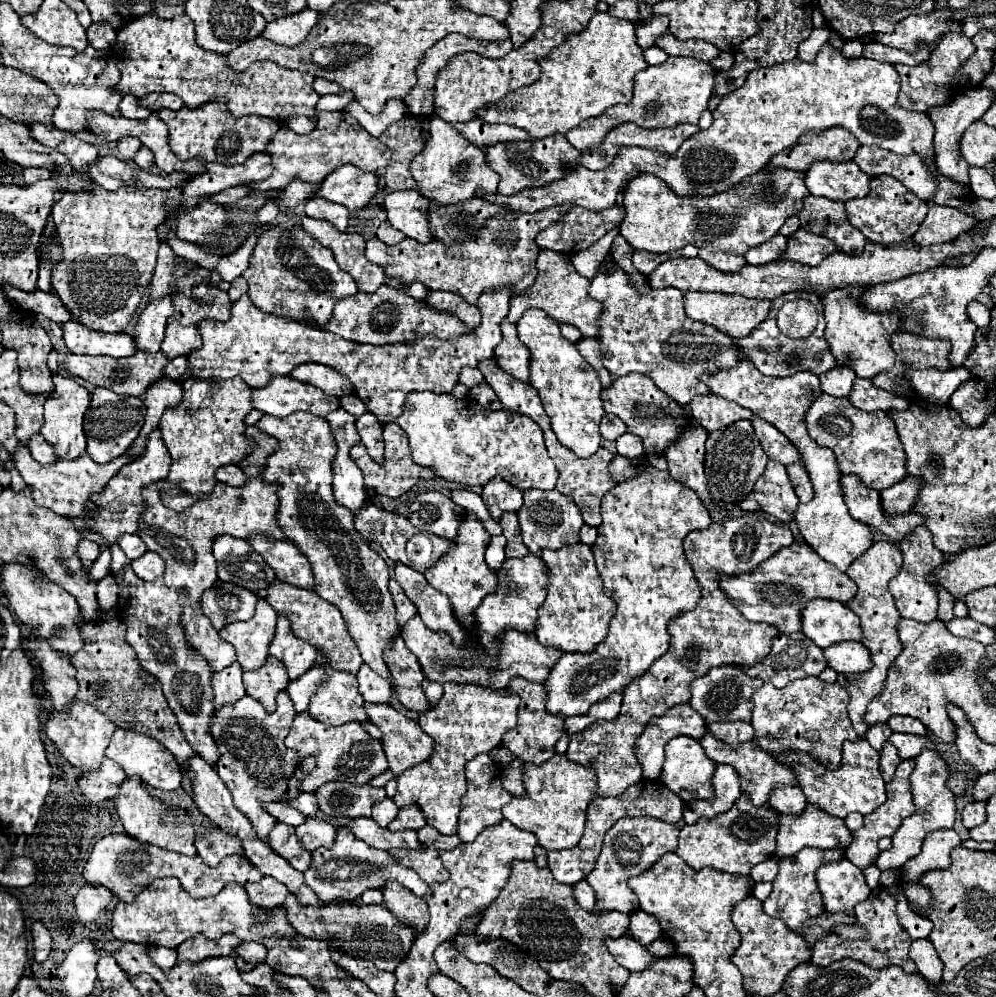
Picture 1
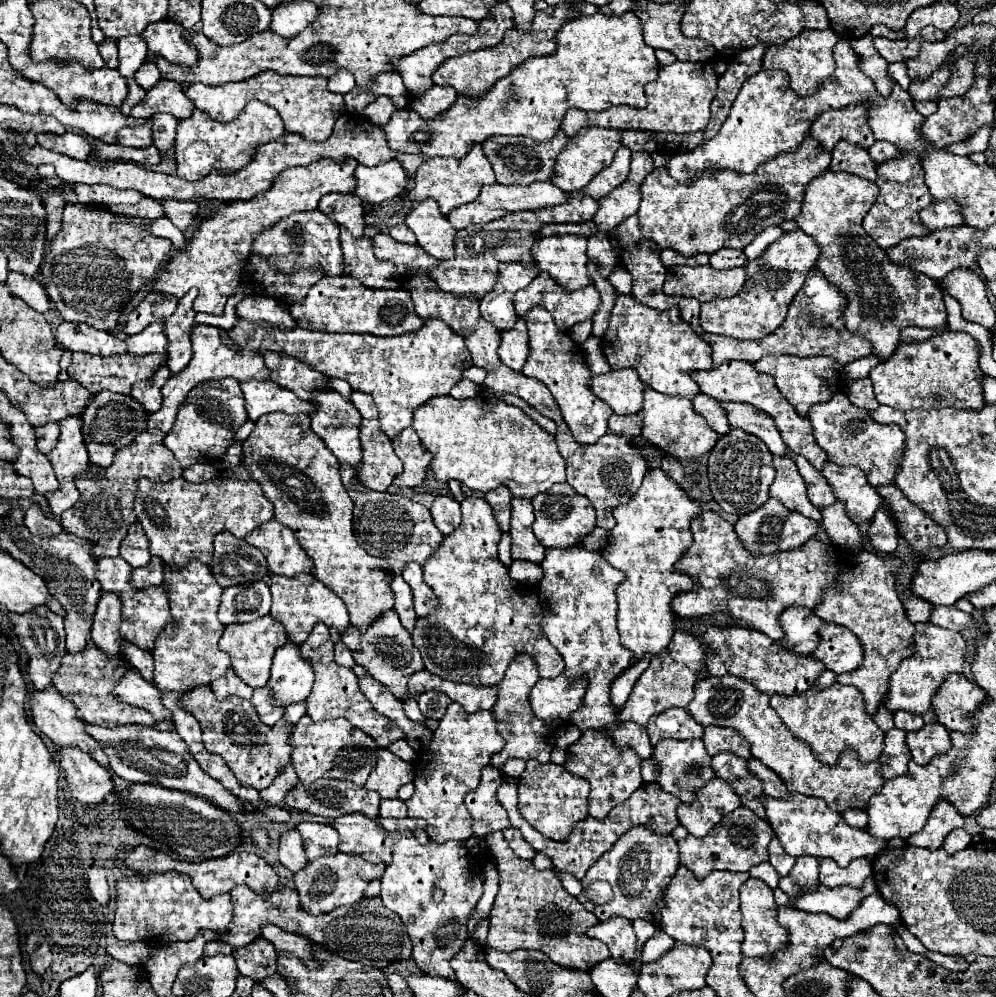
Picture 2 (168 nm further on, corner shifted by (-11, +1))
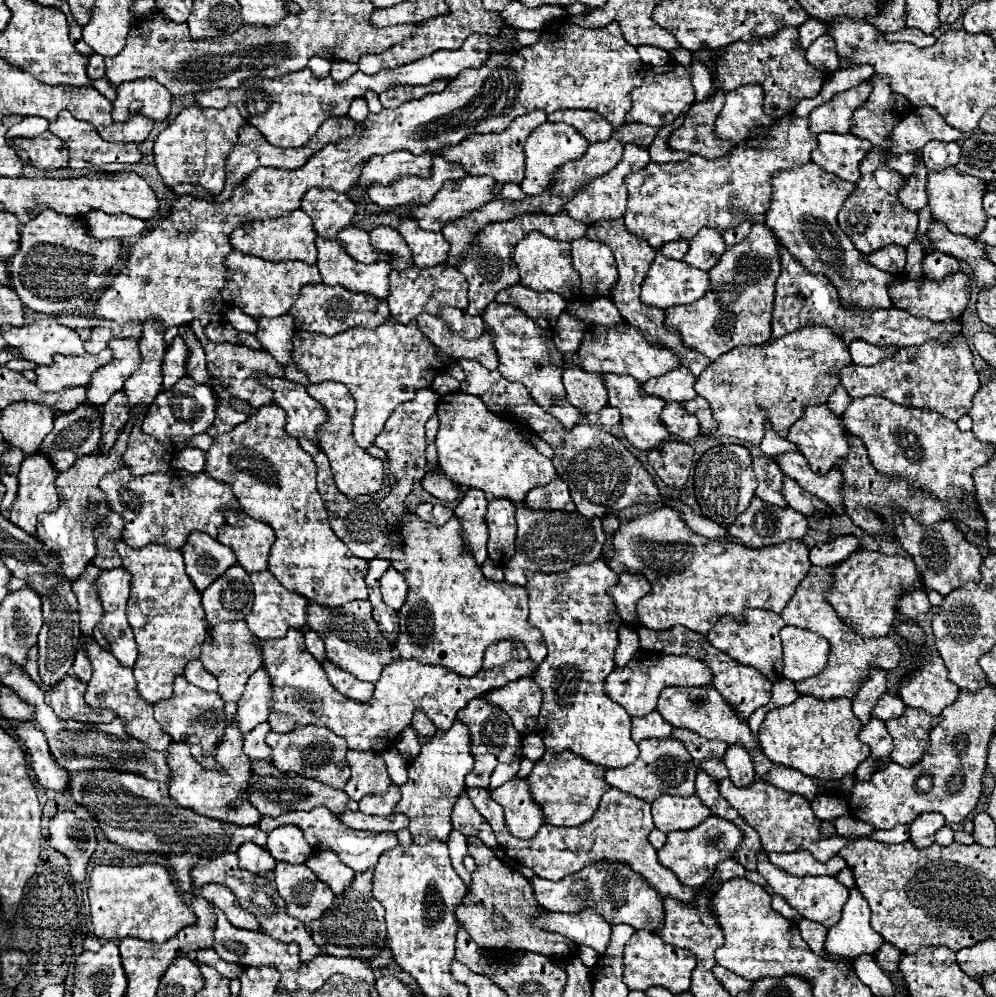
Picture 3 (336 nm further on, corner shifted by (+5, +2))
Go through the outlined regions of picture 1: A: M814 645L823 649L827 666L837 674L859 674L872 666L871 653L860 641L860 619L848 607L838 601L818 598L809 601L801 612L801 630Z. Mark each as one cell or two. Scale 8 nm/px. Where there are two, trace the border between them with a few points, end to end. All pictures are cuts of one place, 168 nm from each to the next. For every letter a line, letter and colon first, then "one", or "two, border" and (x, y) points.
A: two, border (859, 640), (841, 640), (830, 644), (823, 650)

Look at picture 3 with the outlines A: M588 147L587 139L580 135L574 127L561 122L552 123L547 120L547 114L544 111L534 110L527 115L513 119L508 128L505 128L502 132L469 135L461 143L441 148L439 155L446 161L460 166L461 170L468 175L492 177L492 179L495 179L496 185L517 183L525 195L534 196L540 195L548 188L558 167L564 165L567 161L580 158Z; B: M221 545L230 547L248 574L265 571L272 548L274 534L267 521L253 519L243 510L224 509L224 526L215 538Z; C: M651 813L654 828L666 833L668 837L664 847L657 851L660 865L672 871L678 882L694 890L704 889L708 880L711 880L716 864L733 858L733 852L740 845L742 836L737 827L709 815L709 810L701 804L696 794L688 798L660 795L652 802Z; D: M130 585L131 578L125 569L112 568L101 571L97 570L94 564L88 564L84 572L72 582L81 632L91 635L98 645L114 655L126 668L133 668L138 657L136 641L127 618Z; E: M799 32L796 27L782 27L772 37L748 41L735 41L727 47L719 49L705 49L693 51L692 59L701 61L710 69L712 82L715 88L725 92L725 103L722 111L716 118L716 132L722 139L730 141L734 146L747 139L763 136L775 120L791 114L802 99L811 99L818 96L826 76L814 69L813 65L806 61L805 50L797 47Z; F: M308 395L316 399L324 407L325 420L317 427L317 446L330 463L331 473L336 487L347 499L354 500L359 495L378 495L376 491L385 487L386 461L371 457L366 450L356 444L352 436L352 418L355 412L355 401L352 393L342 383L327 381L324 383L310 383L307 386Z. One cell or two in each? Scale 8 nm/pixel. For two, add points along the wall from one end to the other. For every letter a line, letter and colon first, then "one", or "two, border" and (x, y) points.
A: two, border (547, 120), (542, 122), (526, 138), (522, 147), (524, 155), (523, 178), (518, 183)
B: one
C: two, border (709, 816), (687, 830), (672, 830), (667, 834)
D: two, border (101, 571), (95, 578), (95, 586), (102, 612), (91, 634)
E: two, border (725, 92), (744, 84), (759, 85), (763, 90), (763, 112), (774, 120)
F: one

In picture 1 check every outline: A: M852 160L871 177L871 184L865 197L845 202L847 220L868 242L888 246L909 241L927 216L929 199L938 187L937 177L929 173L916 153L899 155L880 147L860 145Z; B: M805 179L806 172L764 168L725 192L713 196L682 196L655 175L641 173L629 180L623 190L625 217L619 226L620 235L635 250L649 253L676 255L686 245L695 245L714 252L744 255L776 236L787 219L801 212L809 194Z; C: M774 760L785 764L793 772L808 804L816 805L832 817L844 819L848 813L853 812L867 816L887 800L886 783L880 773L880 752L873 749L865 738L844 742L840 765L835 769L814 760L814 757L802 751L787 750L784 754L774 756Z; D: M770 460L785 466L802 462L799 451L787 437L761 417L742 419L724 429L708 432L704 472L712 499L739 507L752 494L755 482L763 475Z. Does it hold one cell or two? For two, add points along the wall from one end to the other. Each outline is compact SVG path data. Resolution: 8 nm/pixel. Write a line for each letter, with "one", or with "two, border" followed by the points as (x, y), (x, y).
A: two, border (871, 178), (881, 174), (894, 176), (909, 190), (928, 202)
B: one
C: one
D: two, border (748, 419), (762, 450), (770, 459)

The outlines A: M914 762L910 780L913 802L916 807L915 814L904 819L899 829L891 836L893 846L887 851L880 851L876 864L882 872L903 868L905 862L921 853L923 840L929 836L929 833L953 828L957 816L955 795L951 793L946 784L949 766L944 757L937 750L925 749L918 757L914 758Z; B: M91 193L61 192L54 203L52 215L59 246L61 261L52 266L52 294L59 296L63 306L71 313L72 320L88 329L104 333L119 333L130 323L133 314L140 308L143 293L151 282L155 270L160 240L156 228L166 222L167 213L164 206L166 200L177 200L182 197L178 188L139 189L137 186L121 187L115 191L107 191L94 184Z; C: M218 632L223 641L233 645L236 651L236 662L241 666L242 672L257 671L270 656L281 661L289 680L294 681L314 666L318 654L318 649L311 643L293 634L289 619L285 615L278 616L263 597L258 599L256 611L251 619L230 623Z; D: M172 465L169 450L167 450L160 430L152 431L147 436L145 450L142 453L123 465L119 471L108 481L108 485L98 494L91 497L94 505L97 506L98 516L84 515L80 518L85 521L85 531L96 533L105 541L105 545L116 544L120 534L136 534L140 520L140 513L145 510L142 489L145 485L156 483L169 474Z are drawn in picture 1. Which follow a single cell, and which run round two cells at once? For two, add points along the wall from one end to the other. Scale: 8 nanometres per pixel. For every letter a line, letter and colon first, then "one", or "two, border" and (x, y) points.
A: one
B: one
C: two, border (278, 616), (272, 639), (268, 644), (268, 655)
D: one

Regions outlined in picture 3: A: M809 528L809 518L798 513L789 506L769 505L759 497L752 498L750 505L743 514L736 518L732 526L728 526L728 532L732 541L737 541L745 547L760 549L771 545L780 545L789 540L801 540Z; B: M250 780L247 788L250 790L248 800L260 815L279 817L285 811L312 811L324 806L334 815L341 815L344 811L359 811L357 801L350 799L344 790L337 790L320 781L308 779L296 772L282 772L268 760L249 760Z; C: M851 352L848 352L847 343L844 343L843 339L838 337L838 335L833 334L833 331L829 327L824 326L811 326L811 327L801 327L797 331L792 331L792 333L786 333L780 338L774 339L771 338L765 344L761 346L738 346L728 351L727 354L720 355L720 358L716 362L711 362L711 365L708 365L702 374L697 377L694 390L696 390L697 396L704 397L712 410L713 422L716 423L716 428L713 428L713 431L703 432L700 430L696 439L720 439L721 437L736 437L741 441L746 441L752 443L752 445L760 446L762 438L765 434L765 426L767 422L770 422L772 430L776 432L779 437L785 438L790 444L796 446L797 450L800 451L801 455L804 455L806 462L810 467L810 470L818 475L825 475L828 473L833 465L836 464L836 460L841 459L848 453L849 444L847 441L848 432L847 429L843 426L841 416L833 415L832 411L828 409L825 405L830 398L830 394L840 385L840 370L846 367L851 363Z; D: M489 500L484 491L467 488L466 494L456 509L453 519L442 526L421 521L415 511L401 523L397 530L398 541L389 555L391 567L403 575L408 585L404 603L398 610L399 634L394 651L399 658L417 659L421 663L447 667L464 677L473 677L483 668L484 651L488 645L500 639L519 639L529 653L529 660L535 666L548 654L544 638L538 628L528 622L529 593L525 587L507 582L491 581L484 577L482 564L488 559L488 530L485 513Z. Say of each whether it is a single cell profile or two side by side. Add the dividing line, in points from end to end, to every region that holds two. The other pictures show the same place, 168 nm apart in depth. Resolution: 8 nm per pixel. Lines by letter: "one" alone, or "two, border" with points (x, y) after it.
A: one
B: one
C: two, border (824, 404), (809, 406), (802, 416), (787, 430), (785, 437)
D: two, border (454, 515), (460, 525), (460, 538), (464, 549), (479, 567)

